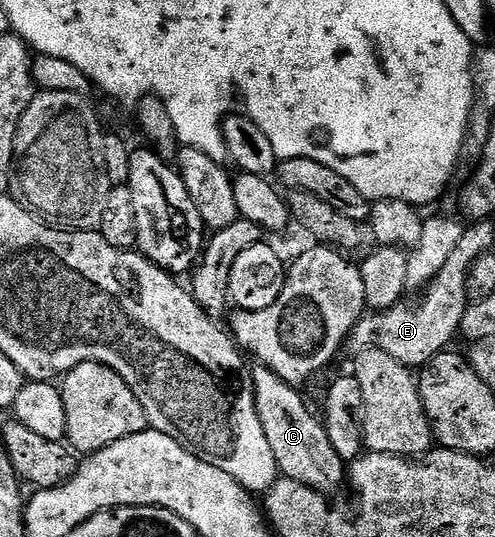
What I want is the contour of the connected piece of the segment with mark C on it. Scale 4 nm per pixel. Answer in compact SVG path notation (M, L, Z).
M260 365L252 368L253 392L255 393L255 409L259 413L259 421L263 421L263 433L267 433L267 442L271 444L271 453L275 453L275 465L284 478L299 481L299 485L307 485L313 491L330 493L337 491L347 483L346 460L335 453L331 445L331 437L327 437L325 424L320 418L313 416L311 408L305 404L294 384L280 379L271 369Z

